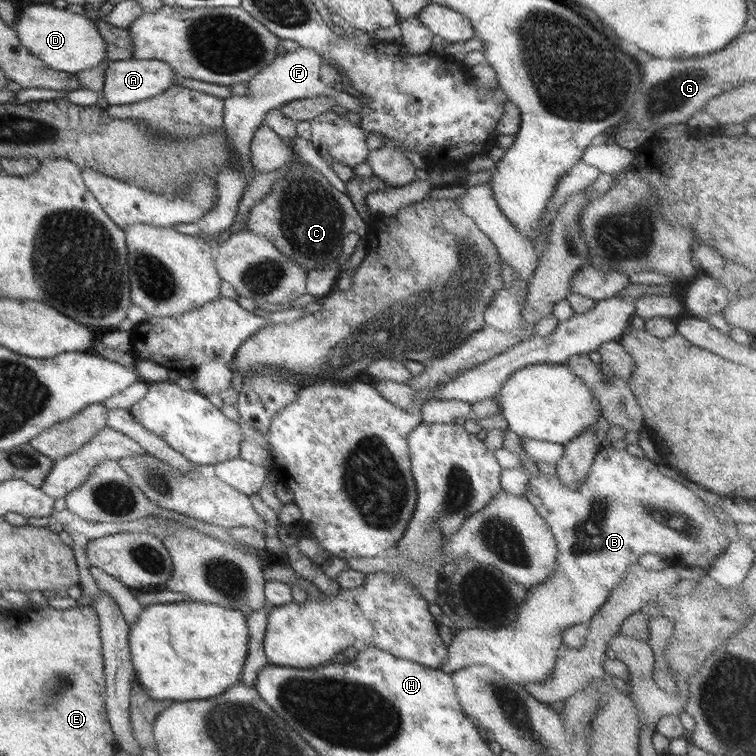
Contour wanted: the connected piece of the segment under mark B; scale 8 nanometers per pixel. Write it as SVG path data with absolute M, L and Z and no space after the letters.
M604 445L599 453L595 456L593 465L591 466L588 476L577 486L567 486L562 484L558 475L546 476L544 473L532 473L529 478L529 485L525 494L525 497L534 505L536 512L547 522L547 525L551 528L552 534L556 539L556 548L558 548L557 563L555 573L542 584L535 586L532 590L529 590L528 600L524 602L522 606L522 614L511 624L511 626L505 626L499 628L499 630L482 630L475 628L464 628L462 630L455 630L455 637L453 643L447 646L447 661L441 666L441 671L445 673L454 672L472 665L480 664L489 666L494 672L503 676L506 680L513 682L514 684L525 685L529 682L544 682L549 678L552 678L555 664L557 661L557 655L560 652L558 648L563 646L562 633L563 630L570 628L574 625L588 624L589 620L600 610L600 607L606 602L608 595L611 590L622 580L625 576L624 573L628 570L630 565L638 564L640 558L644 554L660 554L662 558L667 560L682 560L686 561L687 566L700 566L703 568L709 568L714 559L720 557L722 552L725 552L727 546L731 540L727 537L724 532L723 526L721 525L721 519L718 519L714 515L714 512L709 509L707 505L700 497L692 492L687 487L682 485L681 480L672 479L666 477L666 475L658 471L657 464L652 463L647 458L639 458L634 455L630 455L626 449L617 450L612 449L608 445Z

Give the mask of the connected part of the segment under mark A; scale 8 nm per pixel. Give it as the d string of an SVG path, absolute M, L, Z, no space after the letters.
M130 57L117 61L108 60L107 64L105 85L101 94L110 105L129 105L154 98L174 86L174 82L180 79L174 74L170 64L159 60L138 60Z

